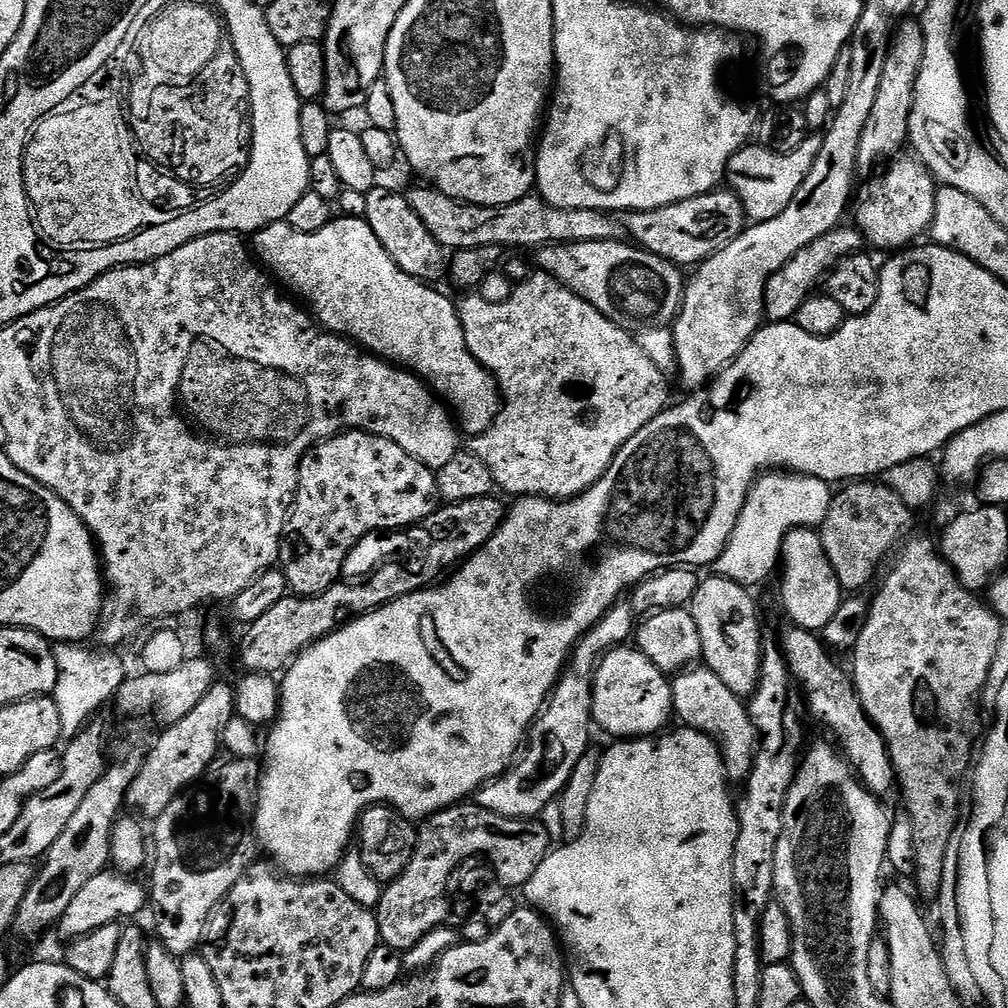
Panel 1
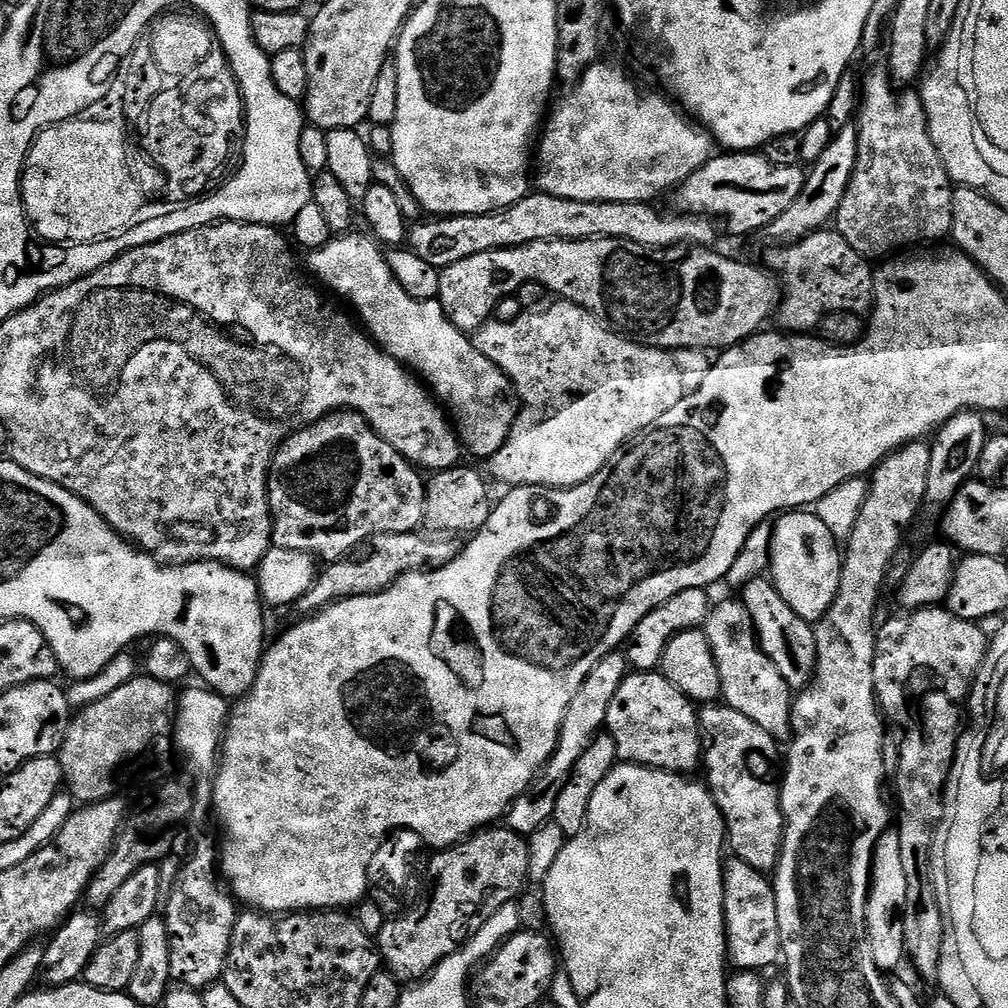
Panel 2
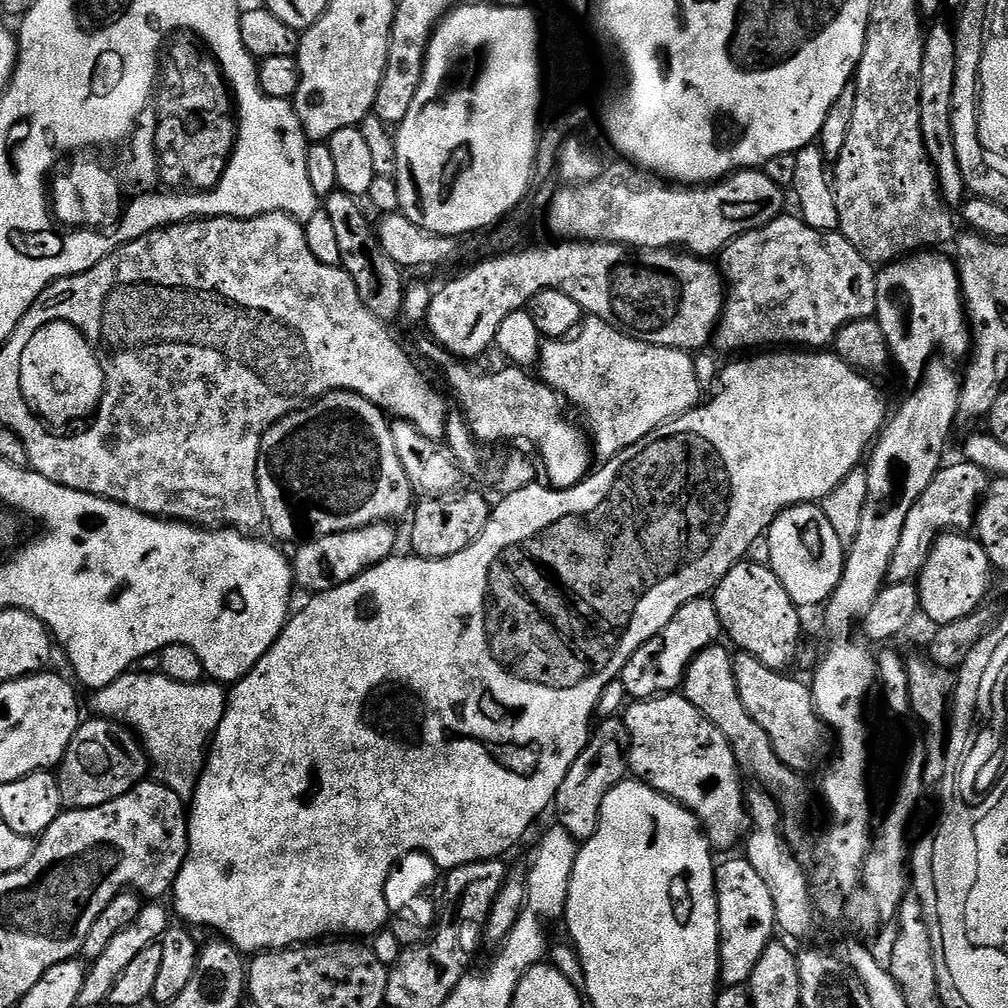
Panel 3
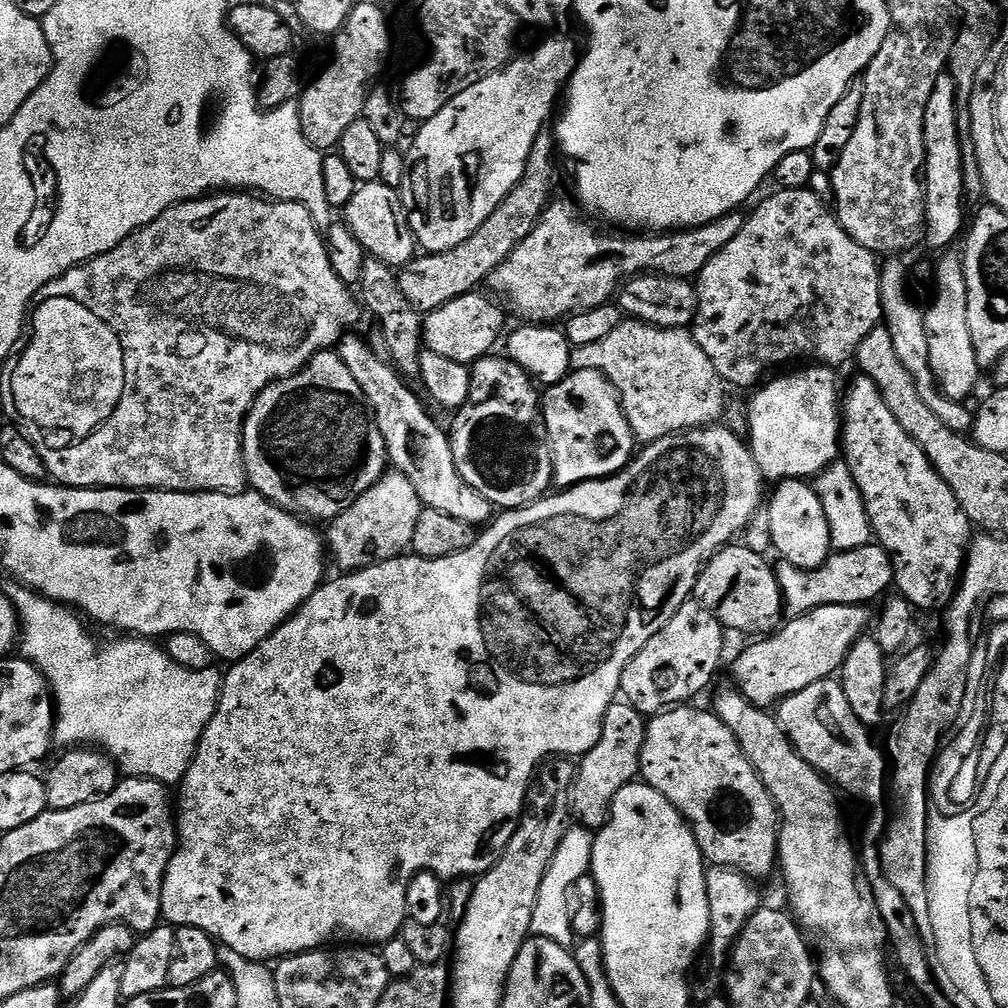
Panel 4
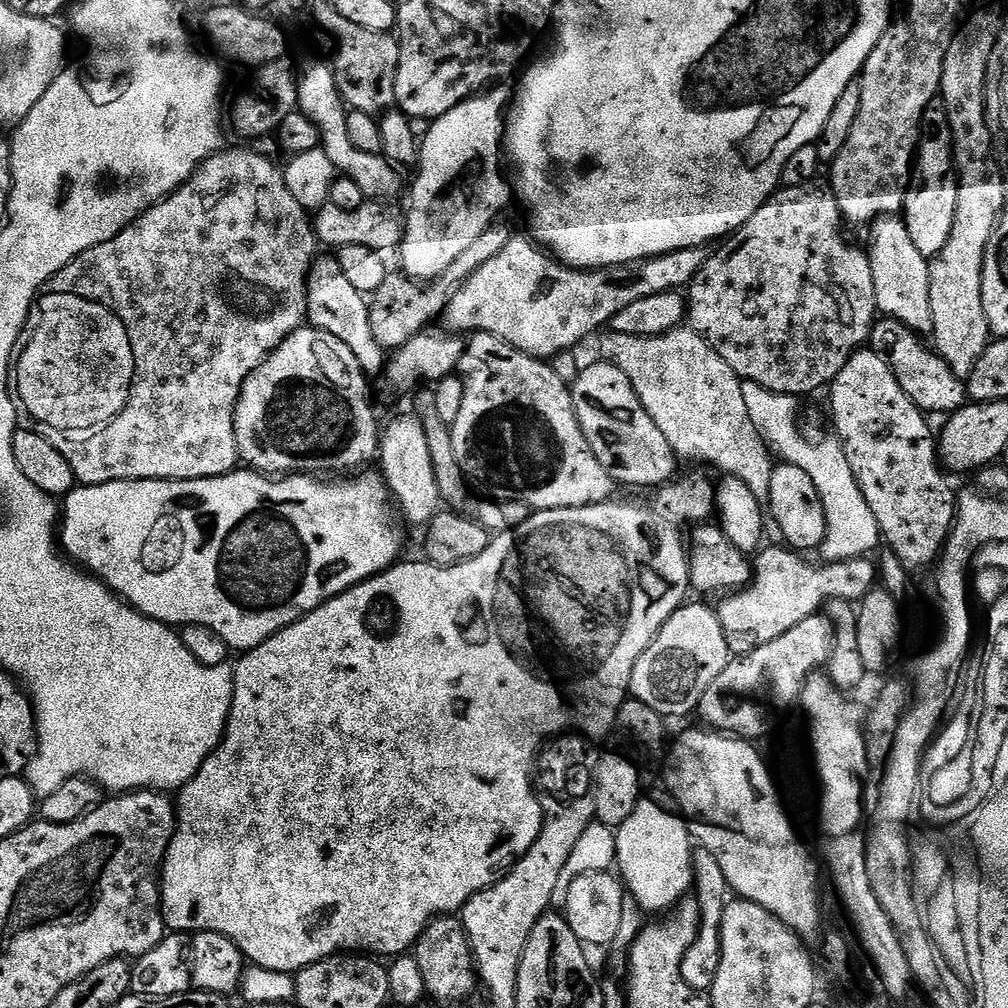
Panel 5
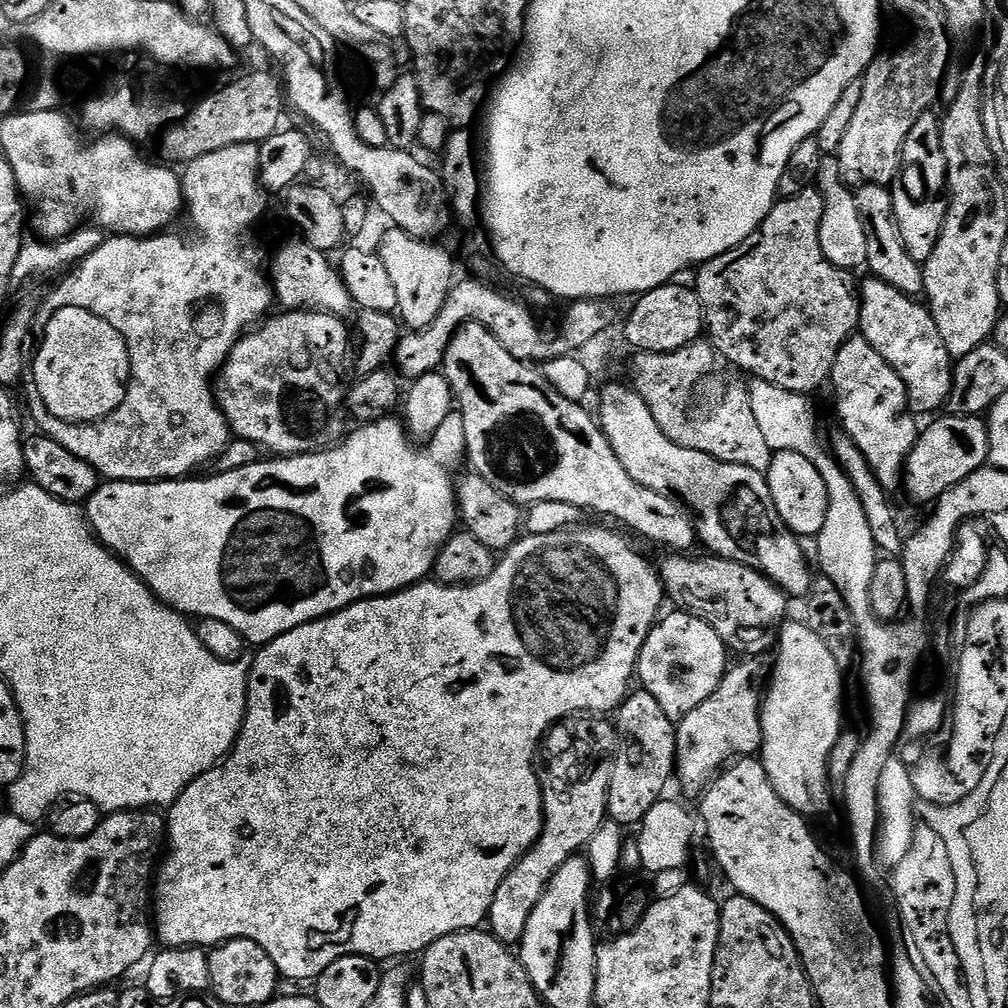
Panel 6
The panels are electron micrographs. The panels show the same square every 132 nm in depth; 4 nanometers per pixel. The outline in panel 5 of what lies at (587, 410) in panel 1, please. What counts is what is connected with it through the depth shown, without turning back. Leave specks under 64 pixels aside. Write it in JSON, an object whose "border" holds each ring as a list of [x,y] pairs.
{"border":[[[690,326],[676,327],[672,332],[662,336],[640,337],[614,331],[609,331],[607,335],[608,337],[604,340],[603,359],[609,364],[618,366],[618,370],[622,370],[622,374],[626,374],[626,378],[638,394],[646,414],[650,414],[650,418],[654,418],[654,426],[658,426],[658,430],[662,430],[662,435],[666,438],[666,442],[670,442],[670,446],[677,457],[684,459],[685,456],[688,460],[701,460],[702,463],[709,464],[710,467],[724,472],[720,474],[727,474],[733,480],[741,480],[746,486],[750,486],[754,498],[758,498],[760,505],[767,505],[770,498],[770,478],[774,467],[774,457],[772,451],[766,447],[764,440],[758,434],[758,430],[754,430],[754,422],[750,422],[750,413],[746,411],[746,398],[742,398],[742,381],[740,377],[734,374],[734,370],[730,370],[730,366],[726,366],[724,359]]]}

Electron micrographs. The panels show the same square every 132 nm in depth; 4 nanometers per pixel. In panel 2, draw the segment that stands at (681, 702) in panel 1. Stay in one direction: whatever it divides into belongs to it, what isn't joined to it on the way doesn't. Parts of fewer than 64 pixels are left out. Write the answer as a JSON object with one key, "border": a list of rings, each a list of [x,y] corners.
{"border":[[[713,702],[699,709],[700,730],[702,733],[702,768],[708,771],[706,783],[708,791],[716,800],[718,810],[724,816],[726,844],[735,859],[754,866],[754,870],[765,874],[771,873],[780,861],[780,844],[784,841],[784,815],[780,805],[780,785],[776,764],[776,748],[778,741],[758,722],[746,718],[738,710],[728,707],[723,702]]]}

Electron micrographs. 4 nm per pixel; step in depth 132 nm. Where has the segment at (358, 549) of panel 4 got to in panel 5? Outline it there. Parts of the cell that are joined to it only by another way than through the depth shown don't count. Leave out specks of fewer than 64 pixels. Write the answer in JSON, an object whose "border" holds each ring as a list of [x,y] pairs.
{"border":[[[416,415],[400,416],[389,428],[383,429],[378,449],[379,464],[379,471],[401,517],[404,515],[410,523],[424,526],[441,511],[442,501],[435,480],[434,462],[431,461],[423,424]]]}

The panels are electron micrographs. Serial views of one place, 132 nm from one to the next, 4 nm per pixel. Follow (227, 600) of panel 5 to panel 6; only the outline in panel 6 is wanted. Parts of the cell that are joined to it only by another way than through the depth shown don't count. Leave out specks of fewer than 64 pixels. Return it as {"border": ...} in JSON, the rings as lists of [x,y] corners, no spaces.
{"border":[[[453,414],[442,422],[442,426],[438,426],[438,430],[432,436],[432,439],[427,441],[423,446],[417,446],[415,443],[408,444],[410,441],[409,433],[406,431],[405,425],[396,418],[385,418],[383,420],[375,420],[373,424],[366,424],[355,429],[357,432],[349,431],[345,439],[339,444],[325,448],[323,452],[307,452],[305,456],[286,456],[283,458],[261,458],[258,463],[250,466],[242,466],[242,470],[230,470],[219,474],[211,474],[205,480],[196,480],[197,478],[181,478],[179,480],[157,480],[155,482],[141,482],[138,480],[113,480],[111,482],[101,483],[100,487],[92,497],[86,501],[86,515],[88,517],[88,525],[92,528],[92,532],[96,535],[96,539],[104,545],[108,551],[113,552],[120,557],[137,576],[155,595],[157,600],[161,600],[163,604],[170,608],[175,608],[176,611],[184,613],[189,618],[218,618],[218,622],[226,622],[226,626],[234,626],[234,630],[238,630],[244,635],[245,641],[249,645],[263,646],[269,640],[278,638],[282,634],[286,634],[290,630],[294,630],[303,624],[309,624],[311,620],[321,620],[324,616],[333,616],[335,612],[340,612],[346,606],[357,604],[359,600],[369,600],[372,596],[389,596],[391,592],[401,592],[403,588],[409,588],[411,584],[419,584],[425,579],[424,576],[433,571],[436,567],[436,559],[441,550],[444,549],[444,544],[451,539],[458,528],[458,507],[457,507],[457,481],[453,478],[452,468],[456,468],[466,460],[466,449],[464,446],[464,430],[461,424],[459,415]]]}

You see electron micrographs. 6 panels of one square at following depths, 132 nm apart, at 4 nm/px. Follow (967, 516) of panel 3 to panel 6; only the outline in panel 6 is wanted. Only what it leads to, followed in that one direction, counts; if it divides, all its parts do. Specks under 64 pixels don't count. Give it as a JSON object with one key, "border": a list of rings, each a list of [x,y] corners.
{"border":[[[668,554],[664,561],[659,561],[658,571],[664,582],[667,599],[672,600],[677,609],[689,612],[694,618],[702,618],[718,638],[722,638],[724,647],[729,653],[741,652],[744,658],[760,658],[768,647],[775,645],[778,633],[785,623],[784,615],[788,612],[789,597],[784,595],[781,588],[774,581],[763,576],[758,569],[746,566],[742,562],[725,560],[723,556],[715,554]]]}

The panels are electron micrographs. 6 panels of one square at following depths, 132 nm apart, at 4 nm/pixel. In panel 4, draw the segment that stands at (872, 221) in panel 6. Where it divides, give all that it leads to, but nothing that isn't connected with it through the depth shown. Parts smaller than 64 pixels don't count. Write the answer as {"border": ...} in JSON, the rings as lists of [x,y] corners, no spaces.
{"border":[[[903,259],[889,260],[892,261],[889,264],[885,263],[880,269],[880,289],[884,311],[882,324],[890,330],[890,339],[894,341],[894,351],[898,353],[902,366],[906,366],[910,378],[914,378],[914,386],[918,386],[918,394],[922,397],[922,402],[930,406],[931,412],[945,426],[950,426],[950,430],[961,434],[971,433],[974,423],[973,409],[964,408],[968,406],[947,396],[930,366],[930,344],[926,338],[926,322],[924,321],[925,309],[922,304],[920,308],[919,302],[912,297],[912,288],[908,285],[908,268],[900,261]]]}

